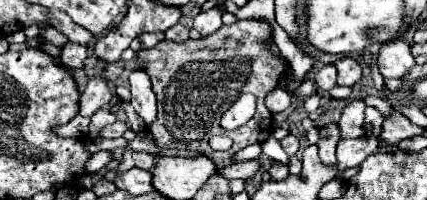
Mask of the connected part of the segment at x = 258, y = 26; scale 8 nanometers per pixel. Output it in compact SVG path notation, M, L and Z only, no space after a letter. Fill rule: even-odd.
M237 20L233 26L221 26L215 34L205 36L201 40L187 40L183 44L171 42L171 40L163 40L159 42L155 48L149 50L141 50L137 54L137 62L139 68L143 68L153 84L153 92L157 96L157 120L147 128L147 132L153 136L153 142L157 148L165 150L195 150L201 152L205 156L209 156L217 170L223 170L225 166L233 164L233 156L243 150L249 144L263 144L271 134L273 134L273 116L267 110L267 106L263 104L265 96L277 88L279 78L285 74L285 66L283 66L283 58L275 58L269 50L267 40L271 38L271 26L265 22L257 22L257 20ZM243 92L251 92L257 96L257 112L255 116L243 124L237 130L225 130L219 126L219 118L225 110L229 110L229 106L233 106L233 102L243 94ZM215 134L225 134L233 140L233 148L227 152L213 152L209 148L209 138Z

